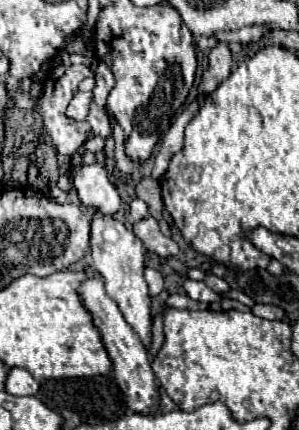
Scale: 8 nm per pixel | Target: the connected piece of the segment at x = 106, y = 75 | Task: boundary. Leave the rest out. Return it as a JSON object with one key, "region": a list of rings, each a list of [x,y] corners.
{"region":[[[99,62],[96,70],[94,71],[95,76],[95,88],[93,90],[94,100],[98,107],[108,114],[106,106],[107,97],[109,91],[115,85],[115,79],[112,72],[105,65],[104,62]]]}

